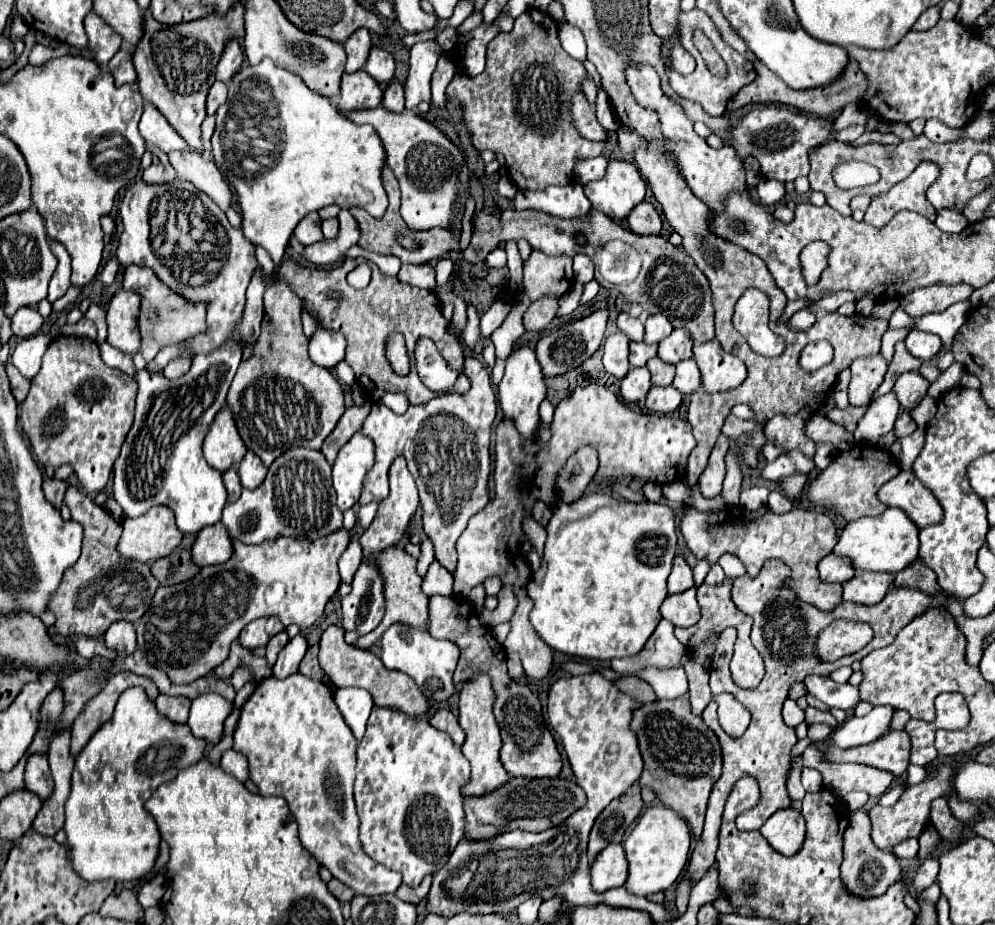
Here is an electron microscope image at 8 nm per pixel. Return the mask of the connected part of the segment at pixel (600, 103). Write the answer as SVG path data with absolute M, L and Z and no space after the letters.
M598 88L598 94L596 94L596 118L610 132L616 132L620 128L618 118L612 108L612 102L610 102L608 94L604 92L604 88Z

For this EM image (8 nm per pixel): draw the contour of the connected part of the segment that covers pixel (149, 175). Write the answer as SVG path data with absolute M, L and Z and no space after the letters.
M152 164L150 168L144 170L144 180L146 182L156 182L156 184L164 184L164 182L172 182L176 178L176 170L164 164Z

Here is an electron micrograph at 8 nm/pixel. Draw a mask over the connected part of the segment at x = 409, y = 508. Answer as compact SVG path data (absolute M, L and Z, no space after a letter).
M400 456L400 458L394 460L394 464L390 468L390 494L388 494L388 498L384 498L380 502L378 514L376 514L374 522L360 536L360 542L362 542L362 548L364 548L364 556L366 554L376 554L380 550L386 550L388 546L398 544L404 538L406 528L408 528L408 524L410 524L416 508L418 508L418 490L416 490L414 478L410 476L410 472L406 468L406 460Z

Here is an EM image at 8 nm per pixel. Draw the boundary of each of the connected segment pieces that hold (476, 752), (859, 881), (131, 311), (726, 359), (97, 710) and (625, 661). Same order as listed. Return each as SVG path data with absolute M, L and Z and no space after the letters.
M474 674L474 678L468 680L462 686L458 698L460 698L458 700L458 706L460 706L458 722L460 722L462 730L466 732L466 742L462 746L462 754L470 762L470 780L468 780L466 786L462 786L462 794L464 796L480 796L480 794L492 792L498 786L506 784L508 778L510 778L508 772L500 764L502 740L500 740L500 728L498 728L498 724L494 720L494 714L492 714L494 694L492 694L488 674Z
M856 810L844 832L844 862L842 882L844 888L856 898L876 898L886 894L888 886L900 878L900 862L890 850L878 850L870 838L870 818L866 812Z
M118 290L114 298L108 304L106 312L106 322L108 322L108 344L126 352L126 354L136 354L140 350L140 332L138 332L138 316L140 310L140 296L132 290Z
M716 340L696 344L694 360L702 374L702 386L708 394L740 386L746 378L746 366L740 358L722 350Z
M122 672L122 674L116 674L112 676L104 688L92 696L84 708L82 708L82 714L76 716L74 724L72 724L72 742L70 742L70 754L72 756L78 756L80 750L86 746L86 742L92 738L92 734L112 718L112 712L114 712L114 706L116 706L116 700L120 698L120 694L126 690L126 688L132 688L132 686L140 686L146 690L148 698L154 702L156 696L158 696L158 688L144 676L136 676L132 672Z
M660 620L658 628L636 656L612 660L612 670L620 674L630 674L638 672L646 666L656 666L656 668L674 668L674 666L684 666L690 660L690 654L684 646L674 636L674 626L668 620Z

